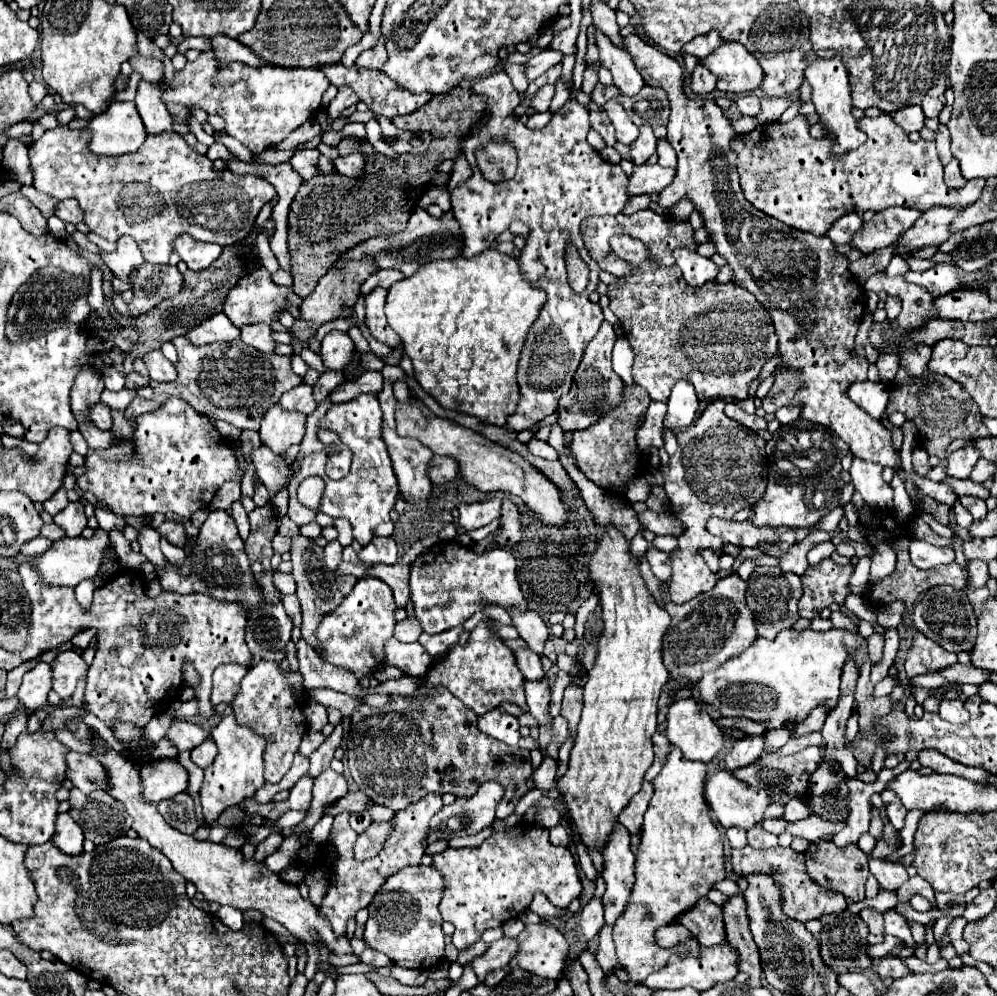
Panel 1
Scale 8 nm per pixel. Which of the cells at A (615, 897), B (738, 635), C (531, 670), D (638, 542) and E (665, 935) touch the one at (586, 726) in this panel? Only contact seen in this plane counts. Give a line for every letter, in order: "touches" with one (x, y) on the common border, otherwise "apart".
A: touches (609, 835)
B: touches (662, 642)
C: apart
D: touches (632, 553)
E: apart

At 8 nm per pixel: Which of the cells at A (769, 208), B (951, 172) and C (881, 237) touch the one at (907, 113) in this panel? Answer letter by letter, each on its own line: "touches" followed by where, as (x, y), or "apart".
A: touches (898, 124)
B: apart
C: apart

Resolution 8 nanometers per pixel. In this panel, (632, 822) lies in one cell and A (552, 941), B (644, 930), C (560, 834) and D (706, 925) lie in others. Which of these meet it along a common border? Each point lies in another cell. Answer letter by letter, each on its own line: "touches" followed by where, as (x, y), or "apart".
A: apart
B: touches (643, 817)
C: apart
D: apart

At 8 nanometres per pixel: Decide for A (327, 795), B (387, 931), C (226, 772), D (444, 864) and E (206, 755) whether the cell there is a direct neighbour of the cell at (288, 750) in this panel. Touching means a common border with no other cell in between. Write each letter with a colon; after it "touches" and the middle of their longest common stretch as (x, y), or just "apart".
A: apart
B: apart
C: touches (257, 734)
D: apart
E: apart

